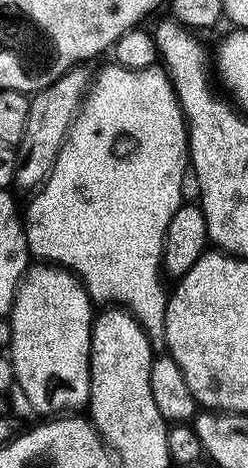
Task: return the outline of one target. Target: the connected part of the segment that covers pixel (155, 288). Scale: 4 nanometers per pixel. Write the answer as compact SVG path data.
M111 67L93 79L51 178L32 198L26 238L37 261L67 269L81 281L97 305L119 306L130 313L144 328L153 353L160 354L166 348L169 298L160 281L164 243L171 220L186 200L184 179L190 176L188 125L171 75L165 69L163 72L163 67L147 68L141 72Z

